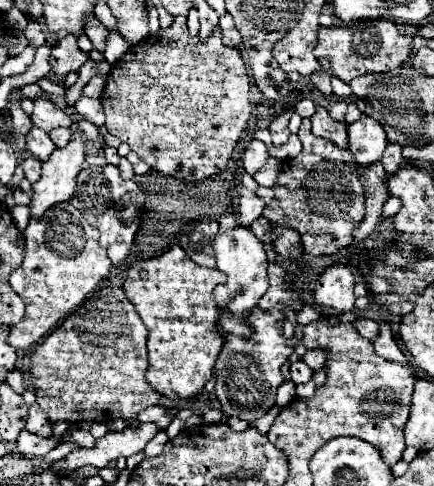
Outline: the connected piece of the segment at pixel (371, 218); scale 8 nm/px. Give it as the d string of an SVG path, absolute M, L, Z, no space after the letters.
M379 162L371 166L357 166L359 170L359 180L363 182L363 196L365 196L365 218L359 222L359 226L353 232L353 242L365 240L379 224L383 204L387 200L387 188L383 182L387 180L383 168Z

